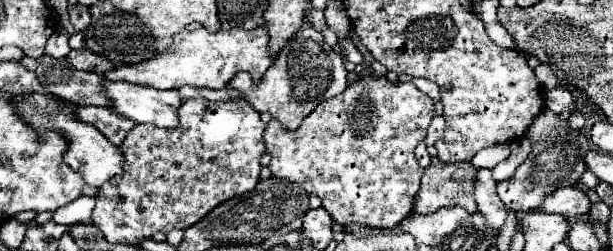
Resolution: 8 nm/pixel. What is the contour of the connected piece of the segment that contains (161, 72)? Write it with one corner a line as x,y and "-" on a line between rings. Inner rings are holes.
188,24
184,30
180,30
174,36
174,42
164,50
154,54
150,60
146,62
138,62
138,64
124,64
118,66
110,72
104,72
104,78
110,78
110,82
116,80
126,80
132,84
146,84
152,88
160,88
160,90
168,90
168,88
180,88
180,86
196,86
196,88
222,88
226,82
230,82
234,78
236,72
244,70
252,76
254,82
258,82
264,72
274,64
274,58
268,54
268,30
264,26
254,28
254,30
218,30
218,32
210,32
206,30
202,24

